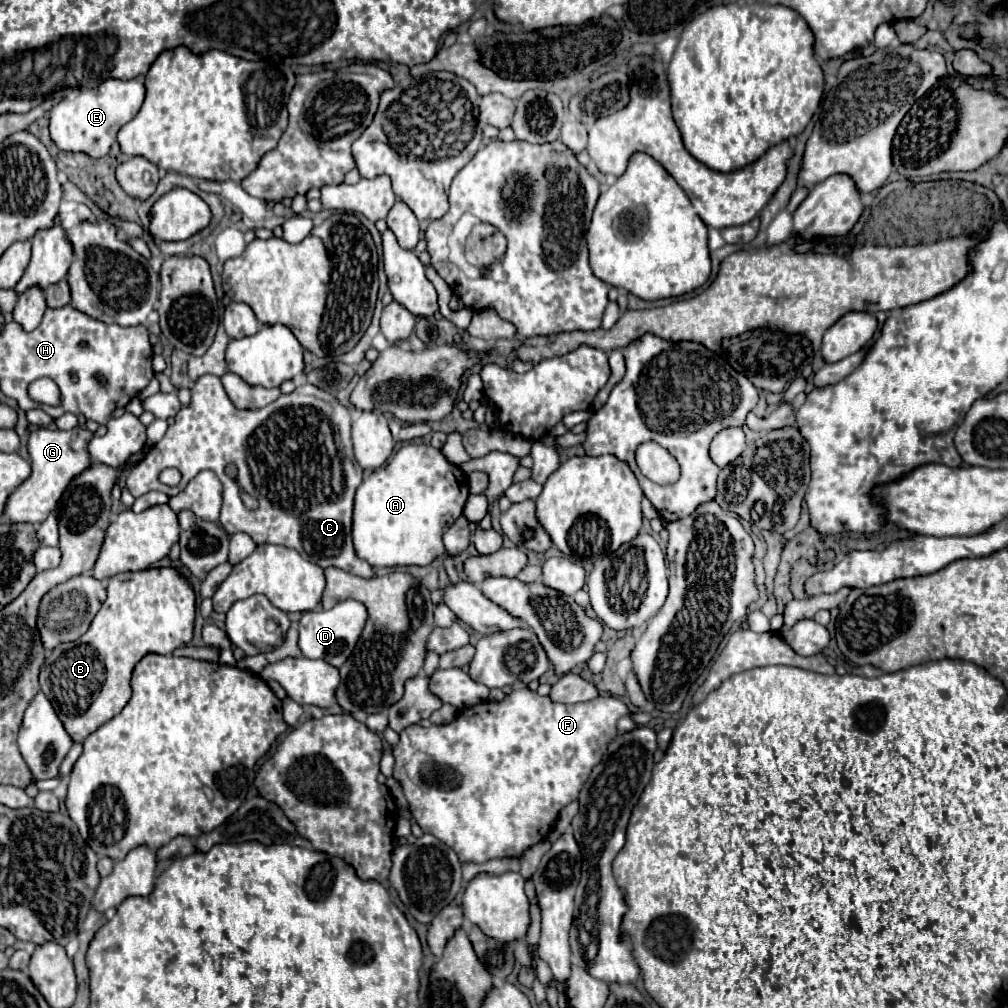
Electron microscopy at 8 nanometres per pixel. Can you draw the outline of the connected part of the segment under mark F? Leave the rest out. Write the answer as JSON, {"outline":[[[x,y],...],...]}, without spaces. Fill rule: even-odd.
{"outline":[[[532,689],[510,691],[510,693],[506,693],[506,697],[502,701],[482,701],[482,703],[478,703],[478,707],[474,711],[472,709],[462,709],[452,723],[446,723],[446,725],[430,725],[430,727],[410,725],[408,729],[404,729],[400,733],[400,743],[394,747],[394,757],[396,757],[394,777],[400,781],[400,785],[404,789],[404,797],[408,801],[408,805],[410,805],[412,817],[422,827],[422,831],[438,837],[440,841],[444,841],[444,845],[448,845],[450,849],[456,851],[456,855],[458,855],[460,861],[486,863],[490,859],[500,859],[500,857],[520,857],[520,853],[524,853],[528,847],[532,847],[534,843],[540,843],[540,841],[546,839],[546,835],[552,829],[552,811],[554,811],[554,821],[556,821],[560,809],[566,807],[570,801],[578,799],[578,793],[584,787],[584,781],[588,779],[588,773],[592,771],[592,767],[596,767],[600,763],[600,757],[604,755],[604,749],[608,749],[610,741],[616,737],[616,733],[618,733],[618,729],[616,729],[618,719],[624,717],[624,715],[628,715],[628,713],[630,711],[628,711],[626,703],[622,699],[618,699],[618,697],[612,697],[612,695],[598,695],[596,699],[586,701],[586,703],[564,705],[564,703],[554,703],[550,697],[540,697]],[[416,753],[428,755],[428,761],[422,763],[422,769],[416,775],[414,773],[410,775],[408,769],[406,769],[406,765],[412,761],[412,757]]]}

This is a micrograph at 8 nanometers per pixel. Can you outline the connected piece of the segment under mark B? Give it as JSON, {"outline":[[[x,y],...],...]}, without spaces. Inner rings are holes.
{"outline":[[[172,567],[144,569],[144,571],[136,571],[136,573],[118,573],[118,575],[114,575],[114,577],[108,581],[108,599],[102,603],[100,611],[96,613],[96,617],[94,617],[90,629],[88,629],[80,639],[76,639],[74,643],[62,643],[62,645],[58,645],[52,653],[48,653],[48,655],[46,655],[44,669],[40,671],[40,687],[42,687],[42,691],[44,691],[44,695],[48,697],[48,701],[52,701],[52,707],[56,709],[56,715],[60,717],[64,729],[68,729],[68,735],[72,737],[74,743],[82,743],[92,731],[96,731],[100,725],[104,725],[106,721],[110,721],[114,715],[118,715],[118,713],[124,709],[124,705],[128,703],[130,693],[132,693],[132,689],[130,689],[132,669],[134,669],[134,665],[136,665],[144,655],[148,655],[148,653],[168,655],[168,653],[172,653],[174,649],[178,649],[178,647],[190,643],[190,639],[192,639],[192,629],[194,629],[194,613],[196,613],[194,591],[192,591],[192,587],[188,585],[188,581],[186,581],[176,569],[172,569]]]}

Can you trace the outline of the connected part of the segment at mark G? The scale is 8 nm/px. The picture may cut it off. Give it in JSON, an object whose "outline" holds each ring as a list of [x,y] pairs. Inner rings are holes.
{"outline":[[[50,427],[34,429],[28,439],[32,473],[8,497],[4,505],[6,519],[10,523],[42,523],[48,517],[48,513],[56,509],[56,503],[62,497],[64,489],[70,485],[72,477],[76,477],[78,473],[90,467],[92,459],[88,457],[88,451],[86,451],[90,439],[92,439],[92,433],[88,429],[78,429],[78,427],[72,431],[60,431]]]}

